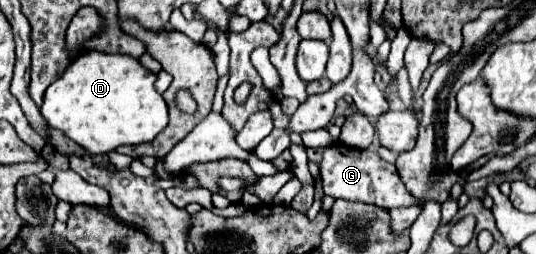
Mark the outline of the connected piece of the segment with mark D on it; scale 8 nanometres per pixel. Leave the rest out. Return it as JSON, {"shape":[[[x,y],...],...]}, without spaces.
{"shape":[[[89,50],[79,54],[67,70],[45,90],[41,114],[51,128],[63,132],[67,138],[83,146],[91,156],[113,152],[125,144],[151,142],[167,126],[167,104],[159,92],[155,92],[155,74],[139,64],[139,60],[127,54],[105,54]]]}

